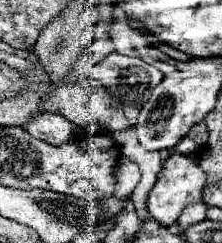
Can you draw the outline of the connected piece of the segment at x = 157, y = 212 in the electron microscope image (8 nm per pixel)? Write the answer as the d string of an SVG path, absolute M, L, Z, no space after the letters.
M178 152L170 154L158 174L154 188L148 194L148 214L154 220L162 222L164 226L172 226L178 220L184 206L188 206L192 202L202 202L204 184L206 184L206 174L204 174L202 166L196 160L192 160L192 156L184 156Z

